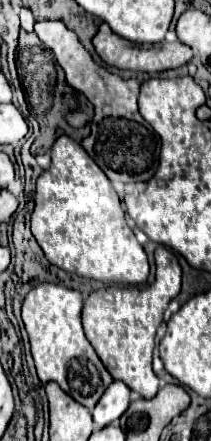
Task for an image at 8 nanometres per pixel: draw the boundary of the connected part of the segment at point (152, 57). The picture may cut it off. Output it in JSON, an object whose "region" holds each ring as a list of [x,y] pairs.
{"region":[[[107,24],[99,26],[99,32],[93,36],[93,46],[95,46],[95,52],[99,54],[99,58],[105,64],[115,66],[119,70],[133,70],[133,72],[163,72],[163,70],[169,70],[169,68],[179,68],[179,66],[187,64],[193,56],[191,48],[187,48],[181,42],[173,42],[173,44],[163,42],[163,46],[133,44],[129,40],[123,40],[121,36],[117,36]]]}

